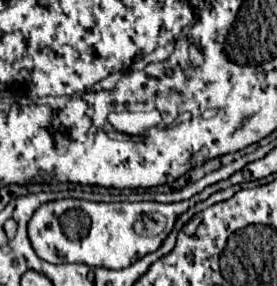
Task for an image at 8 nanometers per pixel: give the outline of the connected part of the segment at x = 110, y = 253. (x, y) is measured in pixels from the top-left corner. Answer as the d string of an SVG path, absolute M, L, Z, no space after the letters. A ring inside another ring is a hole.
M213 188L181 202L173 204L159 204L159 202L117 202L117 204L105 204L105 202L89 202L89 200L77 200L77 198L65 198L65 200L53 200L45 202L37 208L37 212L31 216L27 224L27 234L31 240L31 246L35 254L51 264L61 262L81 262L87 266L103 266L121 270L133 264L133 260L143 258L149 252L155 252L161 242L171 232L177 216L185 212L187 208L195 206L199 200L205 200ZM143 212L159 212L165 216L165 230L157 236L141 236L133 230L135 220Z

